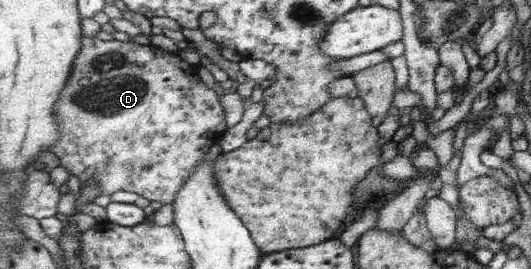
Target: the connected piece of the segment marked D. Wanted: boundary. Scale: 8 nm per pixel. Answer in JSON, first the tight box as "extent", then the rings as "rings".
{"extent":[50,36,229,204],"rings":[[[84,36],[82,38],[83,46],[79,51],[75,61],[74,71],[67,81],[66,87],[62,90],[60,101],[55,107],[55,114],[61,125],[60,139],[50,148],[55,156],[60,160],[60,166],[68,169],[70,175],[78,177],[81,187],[86,183],[94,181],[100,187],[100,195],[112,196],[114,193],[126,191],[136,193],[150,201],[158,201],[162,204],[172,204],[177,198],[178,193],[184,188],[186,180],[192,177],[198,164],[206,159],[207,153],[211,151],[214,144],[229,129],[226,119],[224,119],[224,105],[222,99],[218,100],[218,93],[202,82],[198,75],[199,65],[187,63],[178,56],[178,53],[172,54],[170,51],[154,47],[152,44],[141,45],[132,40],[117,41],[116,39],[104,41],[95,36]]]}

